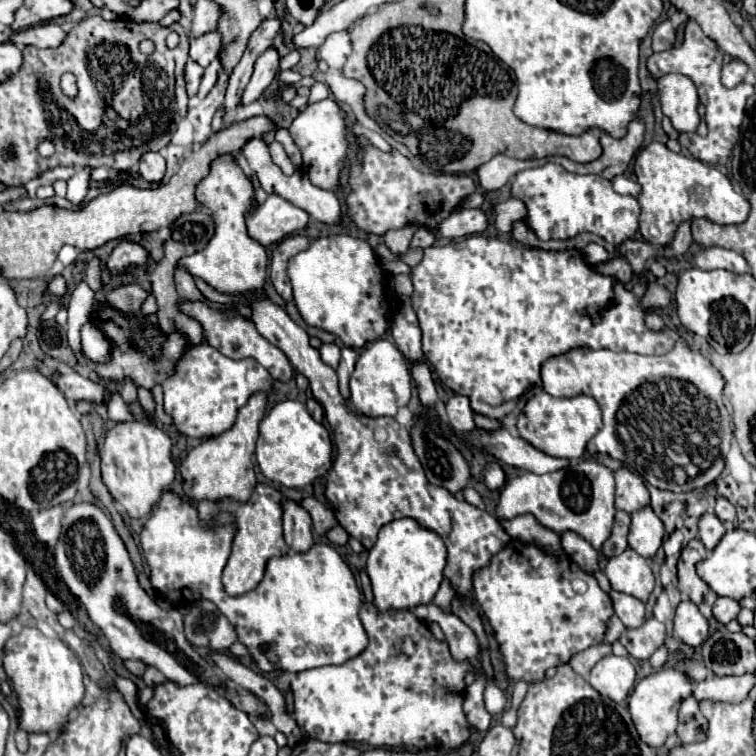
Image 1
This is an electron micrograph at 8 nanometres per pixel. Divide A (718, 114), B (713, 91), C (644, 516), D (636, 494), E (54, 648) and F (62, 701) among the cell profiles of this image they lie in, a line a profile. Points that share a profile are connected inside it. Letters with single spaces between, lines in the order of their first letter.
A B
C
D
E F

